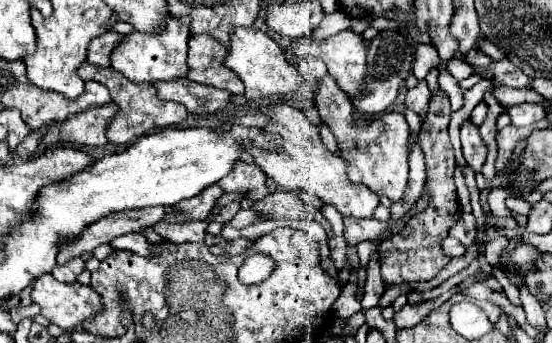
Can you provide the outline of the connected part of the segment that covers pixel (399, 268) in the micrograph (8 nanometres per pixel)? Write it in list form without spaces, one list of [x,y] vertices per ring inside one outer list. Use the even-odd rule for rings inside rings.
[[[441,91],[435,97],[431,97],[427,119],[419,133],[421,149],[425,153],[425,163],[427,163],[427,185],[431,191],[431,201],[423,213],[417,213],[407,221],[401,233],[391,235],[381,243],[379,247],[381,279],[387,287],[433,279],[449,263],[449,257],[441,251],[439,241],[447,237],[447,231],[461,217],[459,203],[457,203],[457,191],[453,185],[455,159],[453,159],[453,147],[449,143],[449,133],[447,133],[449,115],[451,115],[451,107],[449,107],[447,95]]]

